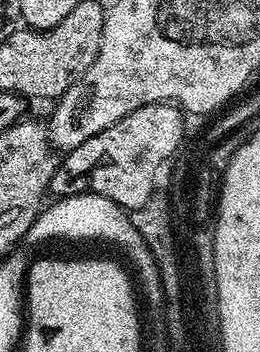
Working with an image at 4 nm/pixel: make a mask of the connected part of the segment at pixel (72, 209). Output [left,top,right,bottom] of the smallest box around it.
[28,193,166,324]

